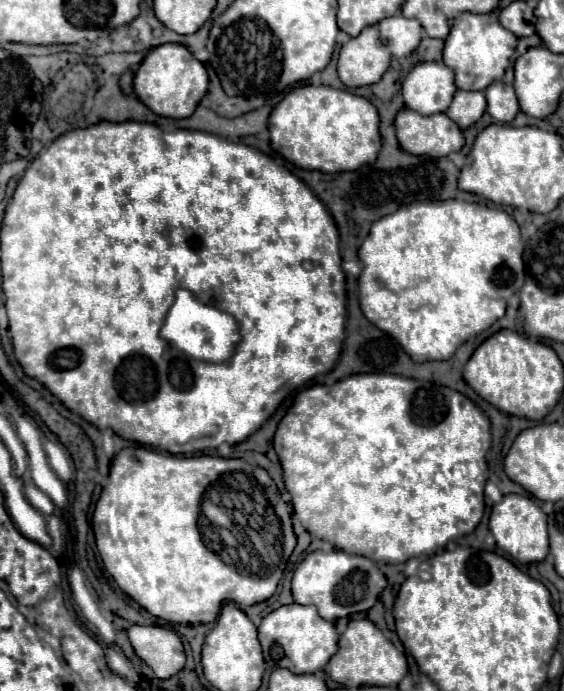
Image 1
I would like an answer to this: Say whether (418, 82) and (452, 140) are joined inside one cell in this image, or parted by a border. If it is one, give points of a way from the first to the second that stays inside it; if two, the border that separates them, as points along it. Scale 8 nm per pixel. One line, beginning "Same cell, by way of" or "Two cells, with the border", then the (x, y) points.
Two cells, with the border (405, 107), (410, 108), (410, 110), (413, 110), (414, 112), (418, 112), (418, 114), (421, 114), (422, 116), (431, 116), (432, 114), (446, 113)

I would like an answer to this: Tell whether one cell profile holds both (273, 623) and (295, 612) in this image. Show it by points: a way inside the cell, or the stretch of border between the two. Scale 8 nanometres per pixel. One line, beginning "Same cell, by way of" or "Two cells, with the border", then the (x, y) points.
Same cell, by way of (282, 617)

